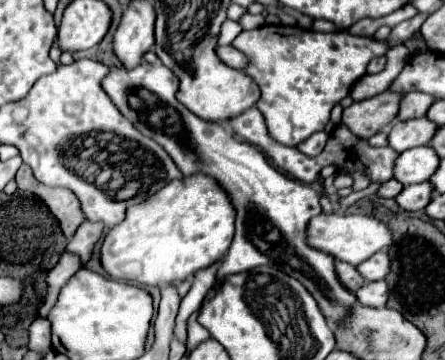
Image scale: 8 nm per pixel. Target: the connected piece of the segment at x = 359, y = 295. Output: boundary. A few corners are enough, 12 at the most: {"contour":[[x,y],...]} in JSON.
{"contour":[[372,281],[356,291],[366,307],[384,307],[388,283]]}

